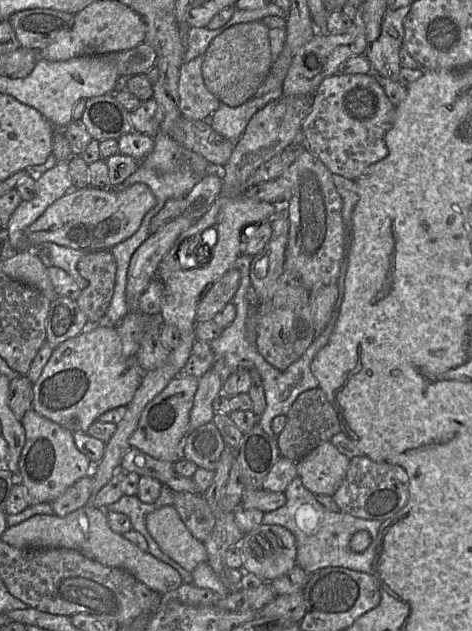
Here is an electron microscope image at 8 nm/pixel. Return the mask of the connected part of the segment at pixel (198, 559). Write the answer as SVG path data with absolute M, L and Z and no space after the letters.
M173 505L148 514L146 527L160 550L186 571L191 573L200 563L207 562L204 542L191 534Z

